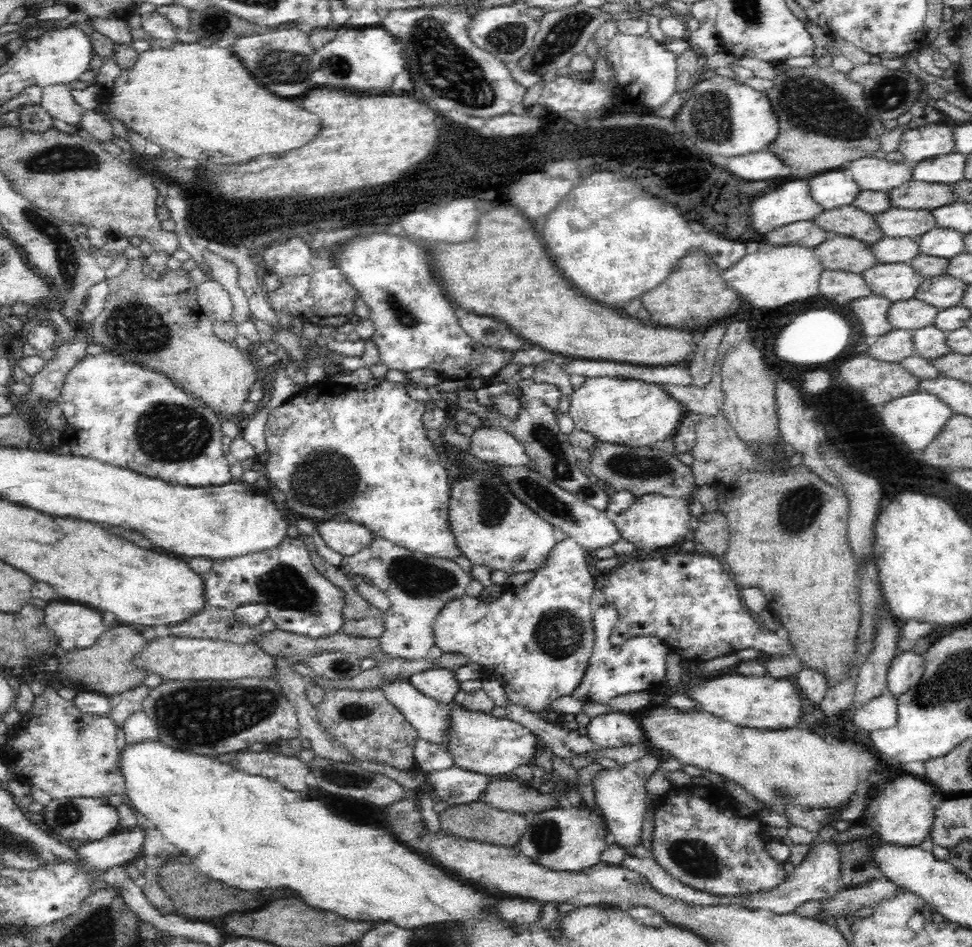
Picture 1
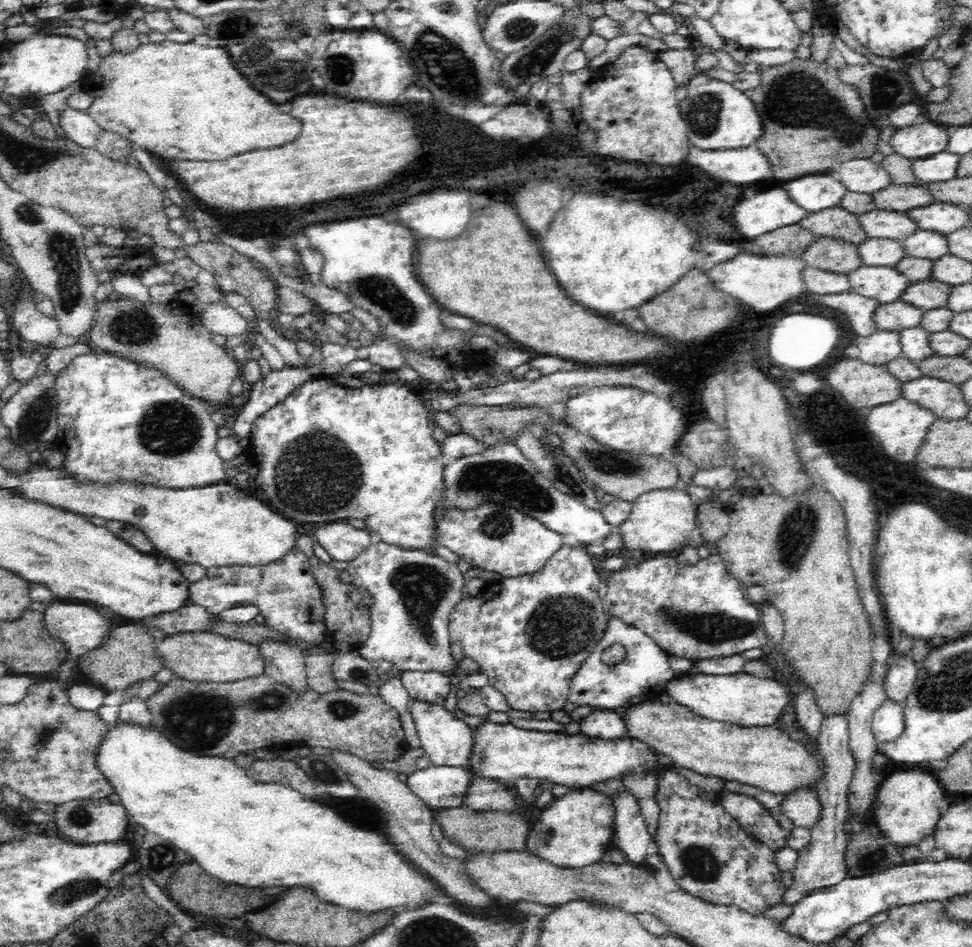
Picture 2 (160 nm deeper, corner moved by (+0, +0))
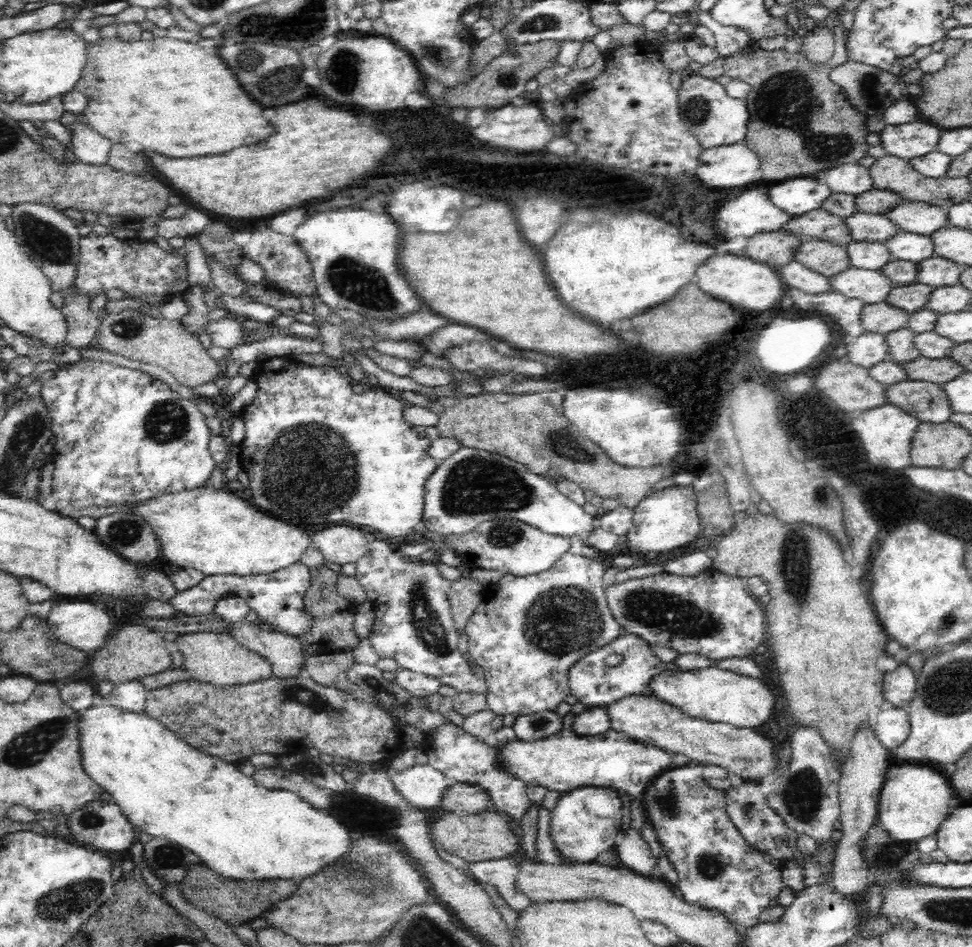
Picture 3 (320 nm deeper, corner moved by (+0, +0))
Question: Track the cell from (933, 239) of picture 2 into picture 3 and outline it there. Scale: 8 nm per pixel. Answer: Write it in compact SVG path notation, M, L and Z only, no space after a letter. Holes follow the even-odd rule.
M901 230L894 235L894 238L890 238L885 243L894 259L920 263L936 256L934 239L928 235Z

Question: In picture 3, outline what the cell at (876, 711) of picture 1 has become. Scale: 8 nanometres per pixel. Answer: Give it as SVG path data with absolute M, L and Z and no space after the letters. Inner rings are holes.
M892 707L876 712L873 716L872 726L878 740L886 749L893 752L908 736L909 716L905 708Z

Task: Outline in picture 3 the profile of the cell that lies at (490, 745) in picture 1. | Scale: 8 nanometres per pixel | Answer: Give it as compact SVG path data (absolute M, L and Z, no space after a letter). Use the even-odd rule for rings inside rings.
M566 727L550 736L535 739L522 740L514 736L513 739L508 739L494 748L498 748L501 770L524 783L546 786L549 790L556 790L559 793L567 793L582 787L610 787L614 790L622 790L630 799L636 795L642 795L657 776L672 768L675 757L670 752L662 751L649 743L631 739L613 728L600 736L580 736L571 727Z

